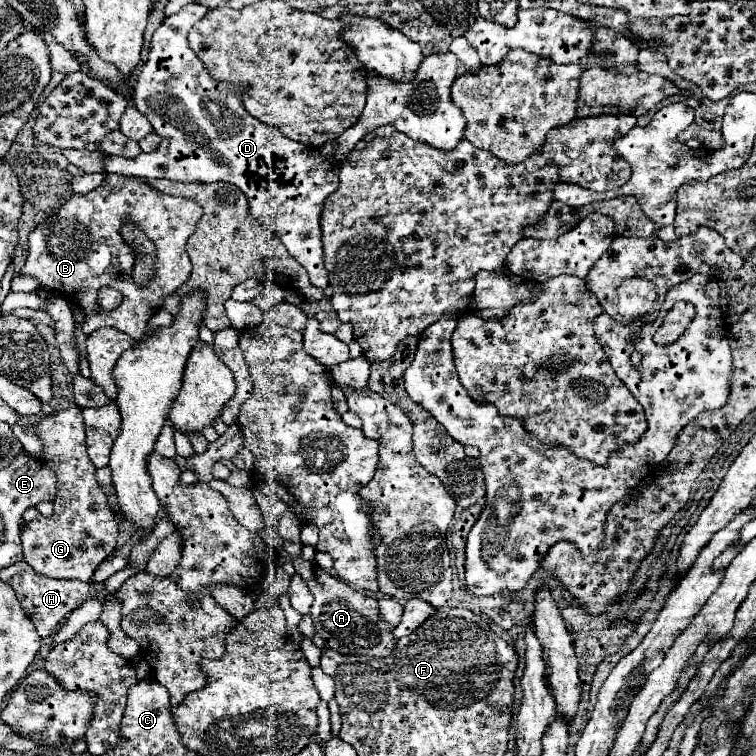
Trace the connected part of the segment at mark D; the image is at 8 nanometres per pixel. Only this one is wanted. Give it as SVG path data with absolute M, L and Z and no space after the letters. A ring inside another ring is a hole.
M197 3L185 5L179 13L167 17L159 29L153 33L153 41L147 53L147 61L139 71L139 77L133 87L133 103L135 107L147 115L153 125L153 131L161 137L157 151L141 153L135 159L125 157L107 157L105 171L121 173L133 177L167 177L171 181L197 181L197 183L213 183L213 181L229 181L237 185L249 199L251 215L269 231L273 231L287 251L307 269L309 279L315 287L327 287L327 271L323 265L323 247L321 247L321 211L325 207L325 199L337 191L339 187L339 165L329 163L317 155L317 151L309 145L291 141L281 135L281 131L261 123L251 117L243 105L241 97L235 93L229 83L215 81L199 57L191 51L187 43L187 35L191 27L207 13L209 9Z

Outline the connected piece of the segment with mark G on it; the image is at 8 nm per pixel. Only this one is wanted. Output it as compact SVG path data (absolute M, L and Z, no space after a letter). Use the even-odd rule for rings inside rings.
M71 405L33 425L43 443L43 459L57 475L57 497L51 517L31 521L21 535L23 561L37 573L53 579L91 581L93 571L113 553L117 543L117 521L107 505L103 489L95 481L95 467L85 451L85 425L81 407Z

